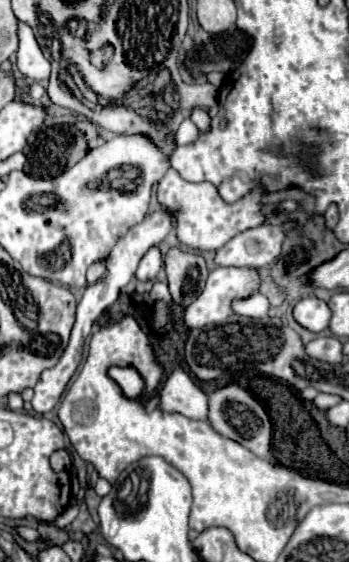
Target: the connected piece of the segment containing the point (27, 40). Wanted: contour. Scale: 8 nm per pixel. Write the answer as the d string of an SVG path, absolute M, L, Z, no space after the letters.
M18 23L18 37L20 37L20 47L18 47L20 73L36 81L46 81L50 77L50 63L42 55L32 29L26 23Z

